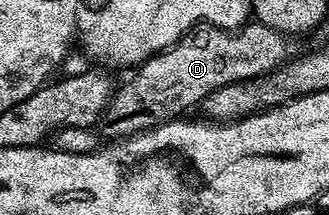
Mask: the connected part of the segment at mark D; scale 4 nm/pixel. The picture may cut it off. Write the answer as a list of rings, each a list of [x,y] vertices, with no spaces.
[[[252,20],[243,26],[225,28],[200,24],[180,41],[139,63],[136,75],[117,89],[102,115],[104,130],[113,139],[126,138],[162,122],[176,120],[183,110],[199,107],[204,97],[232,82],[245,82],[275,70],[289,61],[289,39],[283,33]]]

